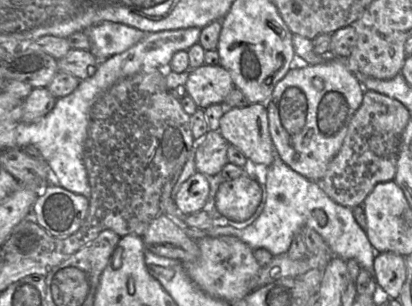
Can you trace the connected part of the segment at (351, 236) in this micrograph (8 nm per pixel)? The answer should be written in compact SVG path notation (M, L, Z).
M276 151L274 161L266 169L265 190L266 200L263 211L249 226L237 228L232 225L214 225L207 230L184 227L187 236L194 240L203 237L235 236L253 250L264 248L273 256L278 256L288 251L296 233L301 232L304 227L309 227L324 239L334 256L345 261L355 259L361 268L374 277L376 252L366 231L356 222L352 209L332 200L319 182L309 180L292 170L280 159Z

